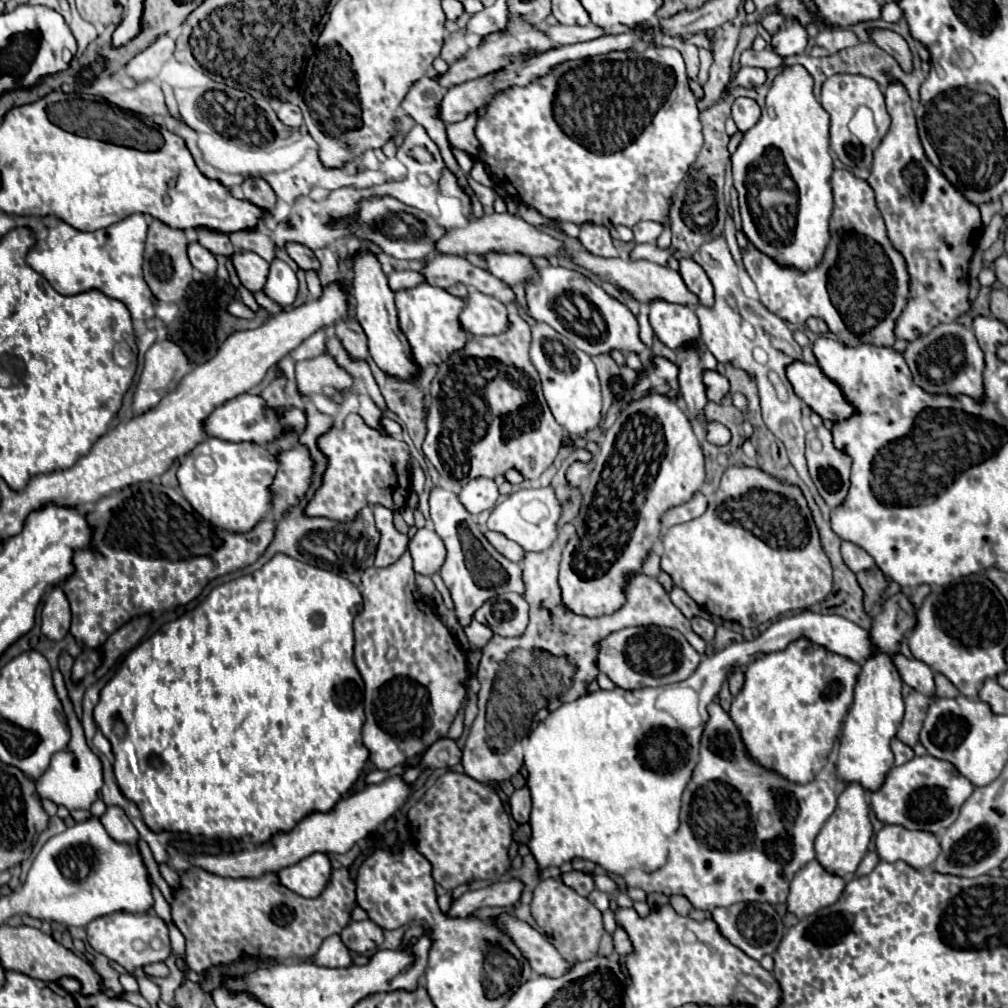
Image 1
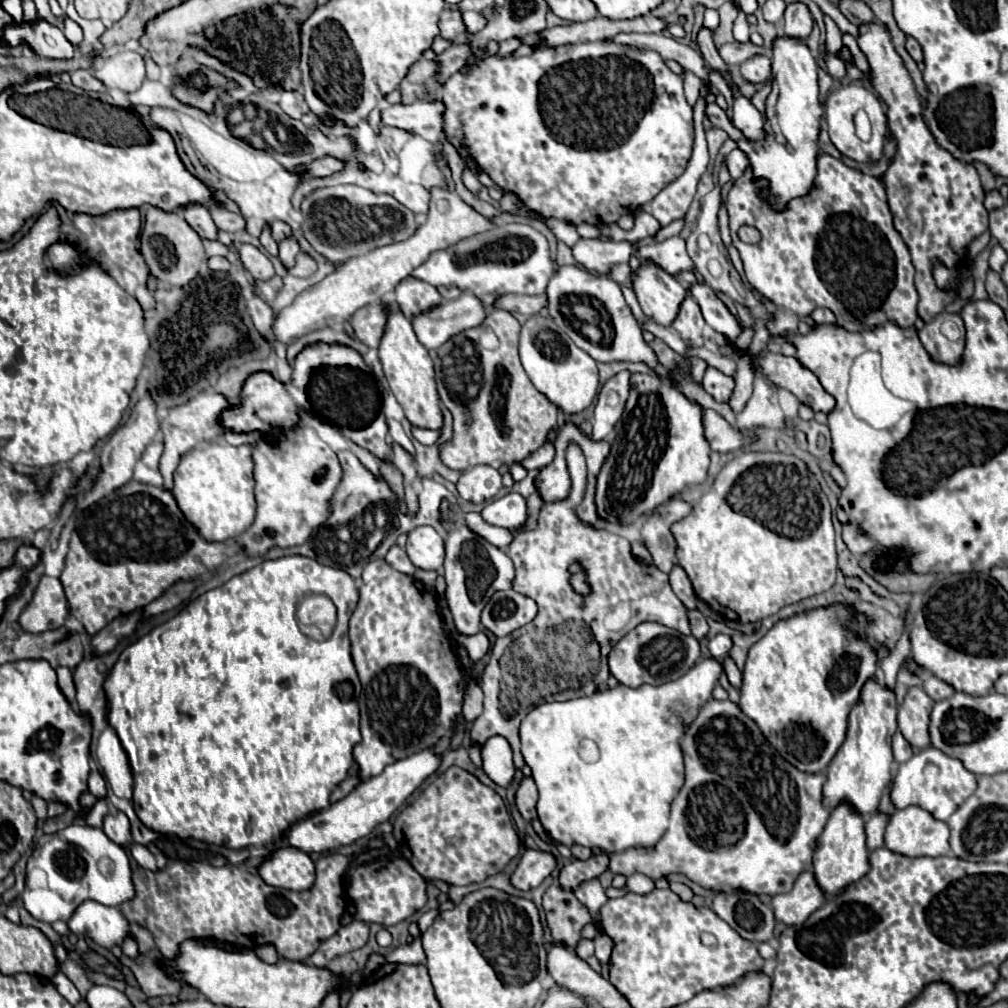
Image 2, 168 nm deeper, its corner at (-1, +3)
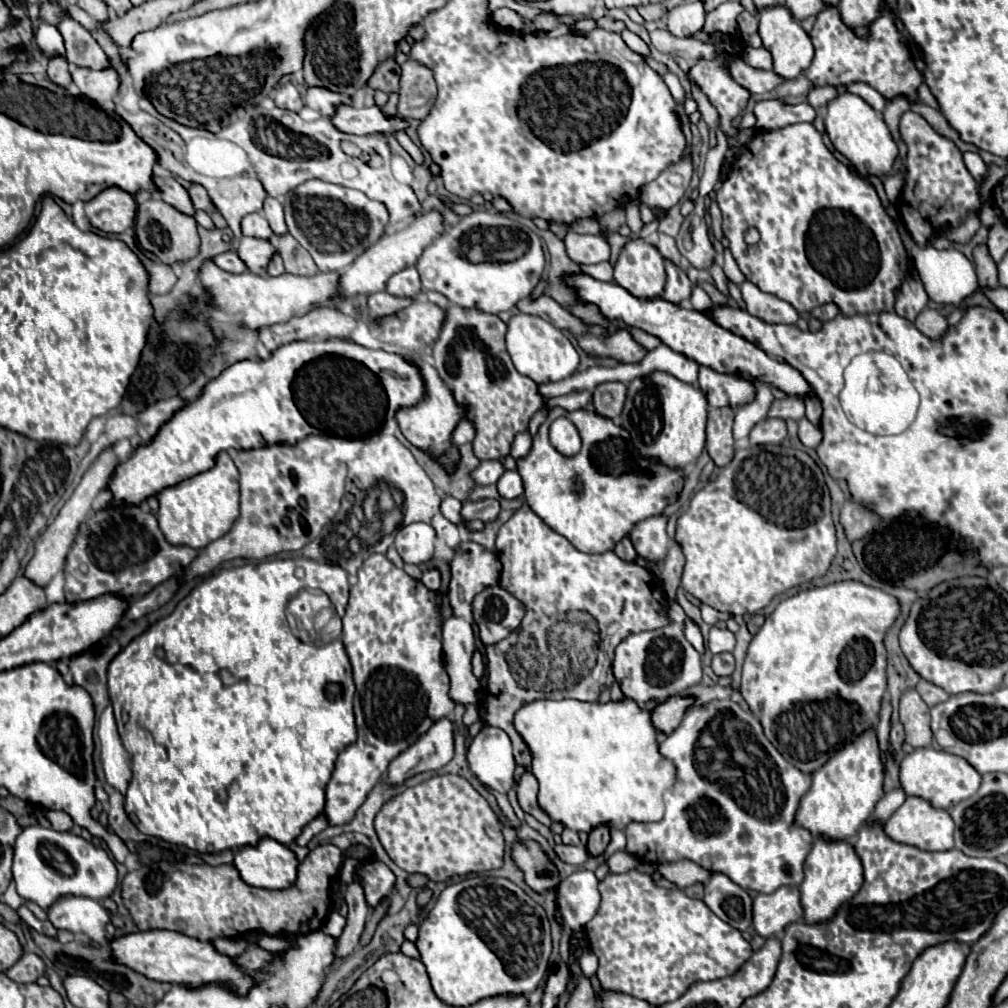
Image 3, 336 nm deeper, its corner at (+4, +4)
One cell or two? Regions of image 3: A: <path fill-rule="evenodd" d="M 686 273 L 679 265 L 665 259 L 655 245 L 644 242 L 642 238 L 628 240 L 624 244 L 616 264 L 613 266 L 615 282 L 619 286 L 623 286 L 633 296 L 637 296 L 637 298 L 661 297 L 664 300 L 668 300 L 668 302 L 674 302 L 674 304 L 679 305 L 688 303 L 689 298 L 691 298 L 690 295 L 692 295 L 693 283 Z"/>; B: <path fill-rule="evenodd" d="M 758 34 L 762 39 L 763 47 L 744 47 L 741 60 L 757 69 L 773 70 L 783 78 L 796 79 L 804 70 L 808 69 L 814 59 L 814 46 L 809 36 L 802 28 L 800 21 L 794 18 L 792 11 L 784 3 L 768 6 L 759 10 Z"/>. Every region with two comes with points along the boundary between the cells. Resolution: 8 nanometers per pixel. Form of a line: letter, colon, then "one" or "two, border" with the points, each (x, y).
A: two, border (665, 259), (663, 262), (665, 283), (660, 294), (661, 296)
B: two, border (762, 47), (771, 55), (773, 69)

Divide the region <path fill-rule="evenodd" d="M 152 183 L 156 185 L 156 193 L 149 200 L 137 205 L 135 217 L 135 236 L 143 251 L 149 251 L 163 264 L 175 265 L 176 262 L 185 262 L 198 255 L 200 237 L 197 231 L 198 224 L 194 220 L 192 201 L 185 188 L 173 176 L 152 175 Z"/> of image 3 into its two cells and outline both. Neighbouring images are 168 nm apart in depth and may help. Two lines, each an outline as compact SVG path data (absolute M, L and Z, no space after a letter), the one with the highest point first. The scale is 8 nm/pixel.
M153 173L152 183L156 185L155 196L189 216L194 215L195 209L188 197L187 187L182 186L173 176L157 176L156 173Z
M154 195L137 205L133 226L137 242L143 251L154 254L157 261L163 264L175 265L176 262L185 262L198 255L201 240L196 223L193 216L174 208Z

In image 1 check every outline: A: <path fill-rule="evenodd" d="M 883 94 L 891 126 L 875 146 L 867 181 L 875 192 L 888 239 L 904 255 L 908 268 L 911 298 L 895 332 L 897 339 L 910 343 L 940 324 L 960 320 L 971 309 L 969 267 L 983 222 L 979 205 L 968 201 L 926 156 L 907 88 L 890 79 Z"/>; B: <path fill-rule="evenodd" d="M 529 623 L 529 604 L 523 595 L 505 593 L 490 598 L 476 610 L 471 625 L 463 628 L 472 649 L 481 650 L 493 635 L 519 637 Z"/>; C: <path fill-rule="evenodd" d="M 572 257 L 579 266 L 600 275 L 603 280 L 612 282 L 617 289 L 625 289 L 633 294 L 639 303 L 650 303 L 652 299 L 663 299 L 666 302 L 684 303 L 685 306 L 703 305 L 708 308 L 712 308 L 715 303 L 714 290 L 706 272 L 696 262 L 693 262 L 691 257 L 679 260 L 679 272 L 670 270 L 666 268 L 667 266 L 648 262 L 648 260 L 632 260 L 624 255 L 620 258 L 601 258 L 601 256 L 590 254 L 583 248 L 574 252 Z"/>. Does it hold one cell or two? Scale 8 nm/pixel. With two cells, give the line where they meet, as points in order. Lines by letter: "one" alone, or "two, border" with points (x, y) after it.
A: one
B: two, border (473, 619), (483, 623), (493, 634)
C: two, border (679, 272), (684, 286), (697, 298), (699, 304)

